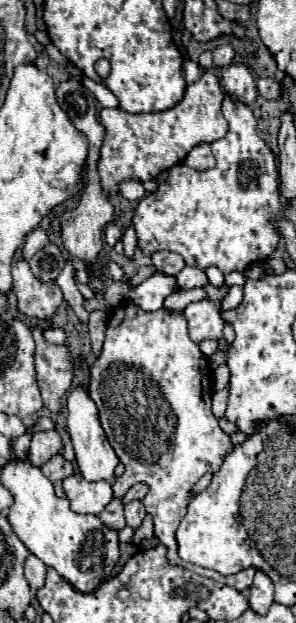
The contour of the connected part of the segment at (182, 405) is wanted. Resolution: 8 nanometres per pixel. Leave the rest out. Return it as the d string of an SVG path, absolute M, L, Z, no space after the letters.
M131 300L119 304L107 324L105 342L101 354L95 358L91 366L91 382L89 382L89 398L97 404L99 422L107 434L109 444L113 446L119 460L125 464L123 476L113 482L113 496L123 498L125 492L143 482L149 486L147 496L143 498L143 506L147 514L155 520L155 536L163 546L167 546L167 560L173 566L183 566L193 570L205 578L223 582L235 590L247 590L253 584L255 568L241 570L233 576L221 576L215 570L207 570L195 564L187 564L177 554L175 530L181 518L187 512L191 502L193 484L207 472L217 472L221 460L229 454L233 446L229 436L219 428L217 418L211 412L211 396L213 396L213 376L209 376L211 368L207 358L201 354L199 344L195 344L187 334L187 320L183 312L171 312L167 308L159 308L157 312L141 310Z

